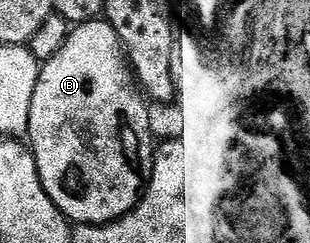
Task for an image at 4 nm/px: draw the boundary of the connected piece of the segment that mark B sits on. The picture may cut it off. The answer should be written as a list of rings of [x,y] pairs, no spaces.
[[[105,19],[89,21],[83,25],[73,26],[66,42],[52,59],[48,59],[39,68],[36,91],[32,95],[32,111],[30,112],[30,127],[28,130],[28,148],[36,159],[36,167],[40,175],[40,183],[44,183],[44,191],[56,203],[56,207],[71,222],[78,225],[109,225],[126,213],[130,213],[138,205],[147,185],[148,175],[153,171],[153,157],[156,148],[155,138],[150,131],[148,123],[148,101],[140,88],[125,49],[122,48],[122,40],[116,35],[116,31],[110,22]]]

